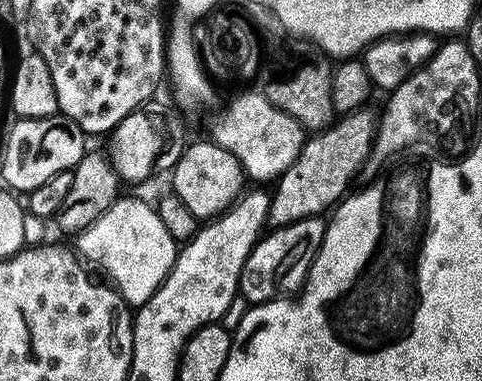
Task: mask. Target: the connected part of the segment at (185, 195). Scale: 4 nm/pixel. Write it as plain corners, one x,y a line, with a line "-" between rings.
213,140
192,141
175,165
170,178
180,204
193,217
203,218
202,220
214,220
220,214
226,214
243,197
249,186
247,173
241,168
239,161

